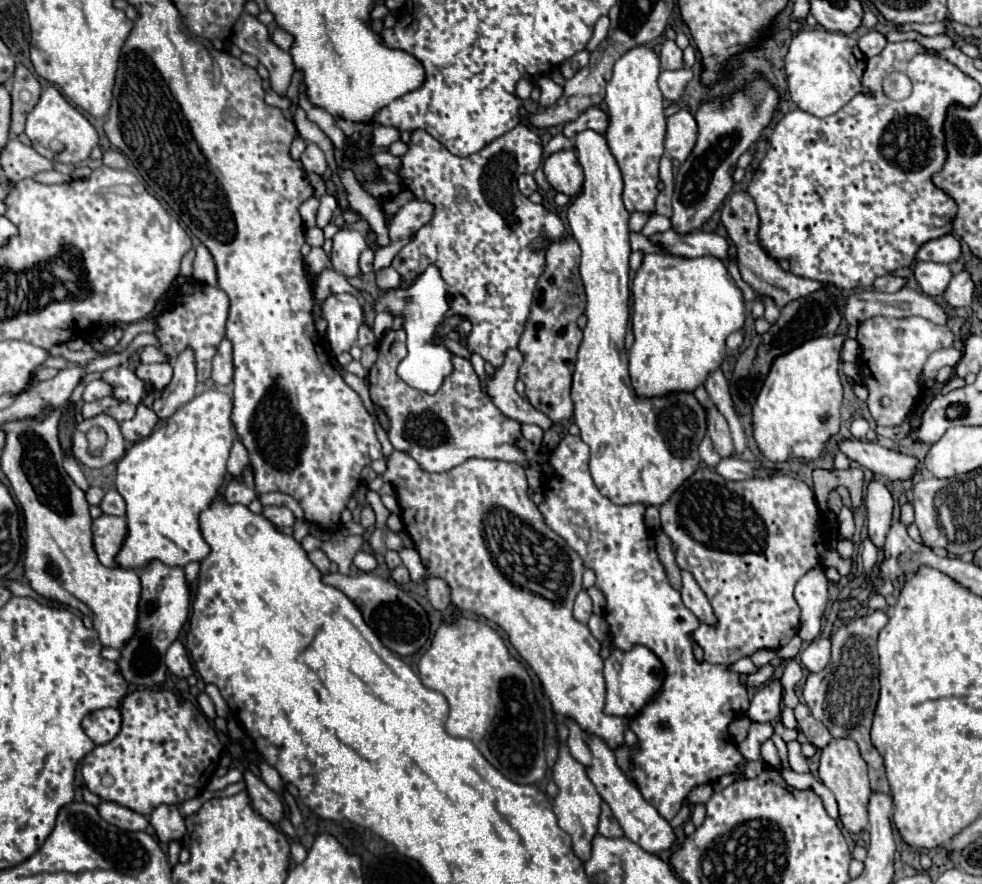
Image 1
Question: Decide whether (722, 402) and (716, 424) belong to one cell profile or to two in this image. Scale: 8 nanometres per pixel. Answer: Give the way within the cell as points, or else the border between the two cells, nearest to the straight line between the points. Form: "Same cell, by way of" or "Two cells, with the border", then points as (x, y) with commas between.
Two cells, with the border (709, 404), (715, 406), (715, 408), (717, 408), (717, 410), (719, 410), (719, 412), (723, 414), (725, 420), (727, 420), (734, 442), (735, 456)

